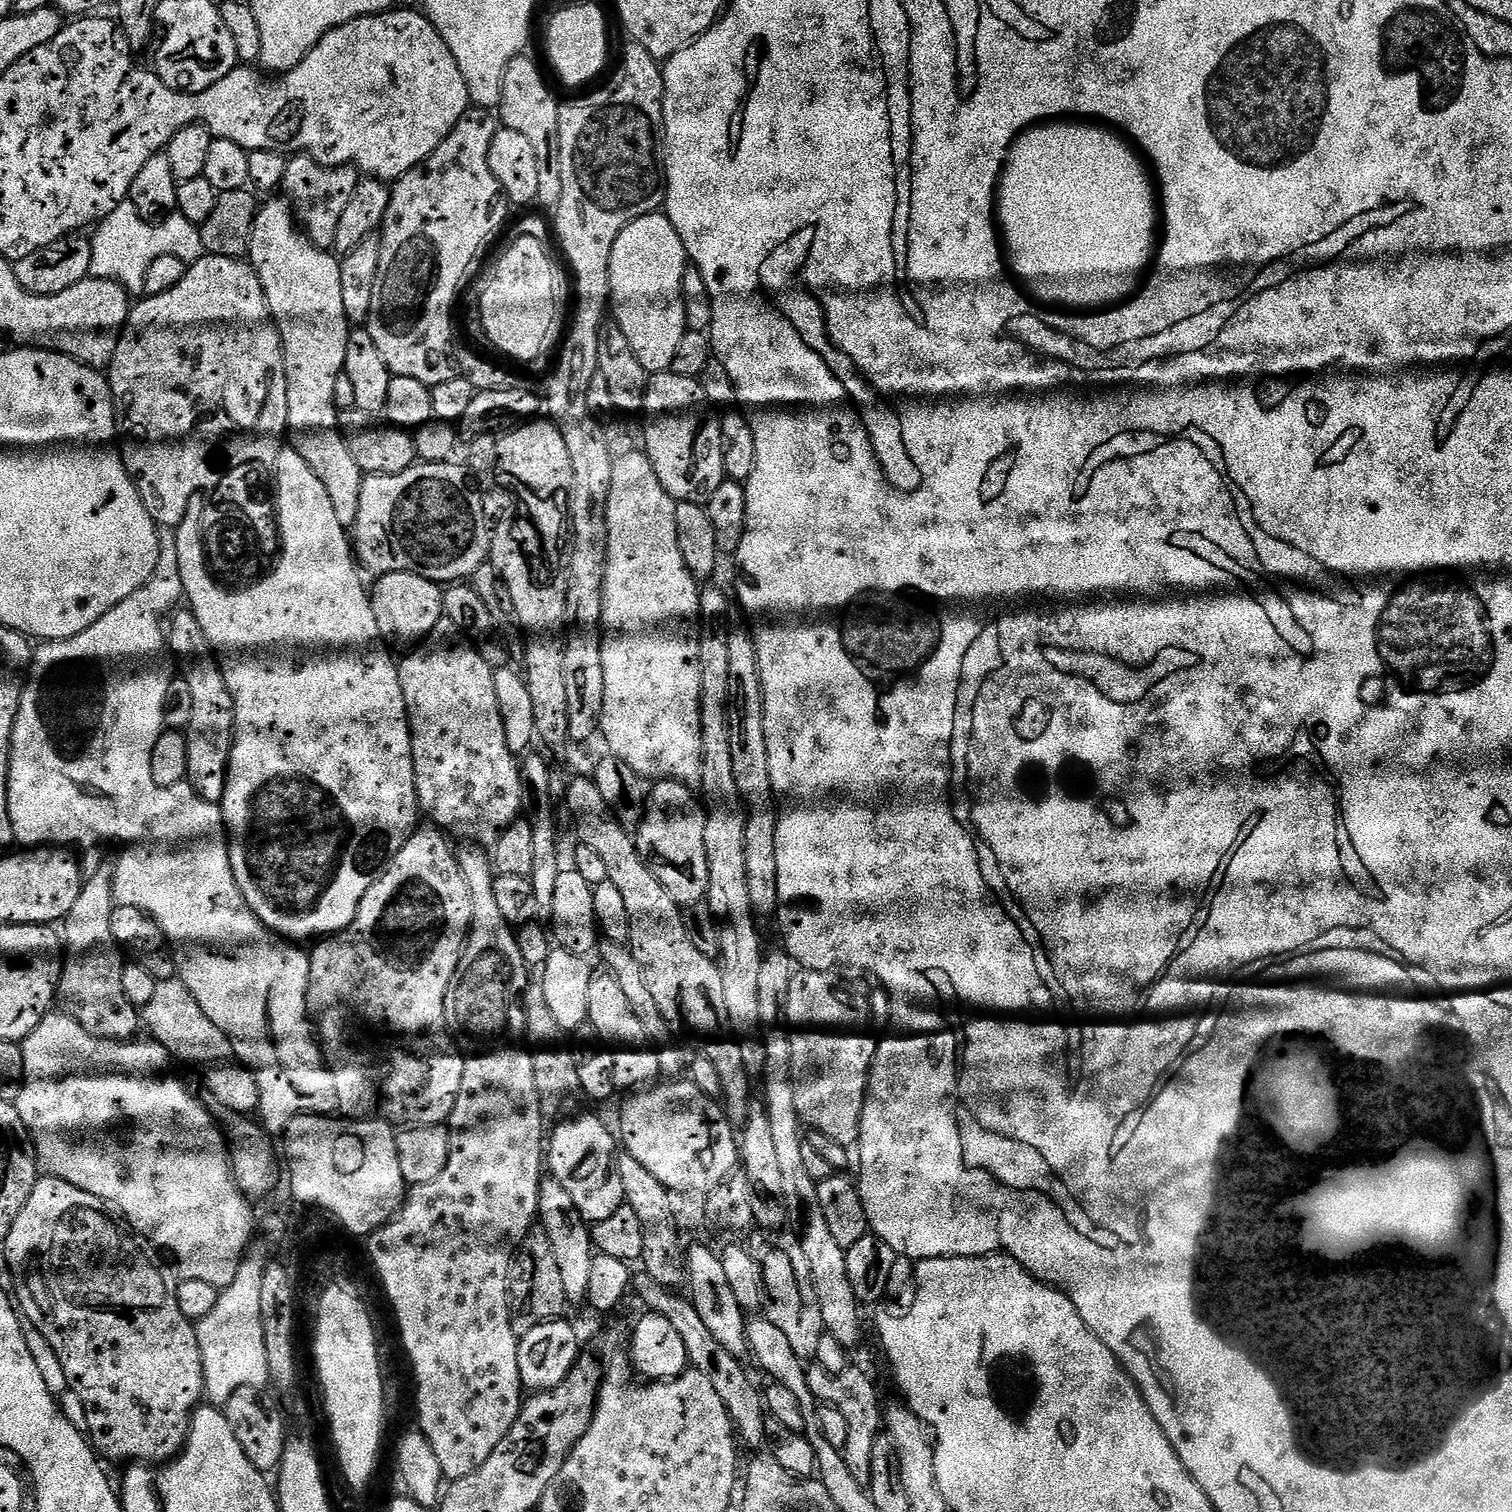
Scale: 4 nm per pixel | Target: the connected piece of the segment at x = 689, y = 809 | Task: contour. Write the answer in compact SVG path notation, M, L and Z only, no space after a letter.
M660 778L651 785L644 802L644 819L635 833L636 849L642 854L646 866L670 890L676 903L681 906L699 904L707 897L710 882L710 866L706 862L706 808L699 795L692 796L693 789L678 780Z

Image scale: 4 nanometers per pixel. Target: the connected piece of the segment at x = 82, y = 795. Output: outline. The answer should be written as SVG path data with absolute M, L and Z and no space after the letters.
M160 528L160 564L146 586L134 590L126 602L118 602L114 610L102 614L94 626L86 626L82 634L74 634L74 638L61 640L45 640L33 651L32 666L26 673L24 693L18 706L18 718L14 722L12 749L10 750L10 822L14 822L16 844L20 846L76 846L92 848L103 840L121 840L124 844L136 844L128 848L120 856L120 861L114 864L112 877L112 897L117 904L136 905L158 922L164 931L165 941L175 946L174 959L176 976L194 994L198 1006L230 1038L234 1046L234 1054L244 1067L252 1071L252 1077L258 1082L260 1107L258 1120L269 1136L283 1137L290 1122L299 1116L332 1116L338 1109L338 1090L334 1086L334 1071L324 1065L324 1056L320 1053L317 1033L314 1031L314 1020L311 1020L308 1007L308 983L310 982L310 955L303 952L303 947L289 942L269 931L250 910L246 898L242 898L242 890L238 890L238 882L234 878L234 870L230 866L228 853L228 837L224 826L224 816L220 813L219 804L211 804L193 790L191 784L185 782L174 786L158 786L154 782L154 773L150 771L150 754L154 754L154 742L165 732L164 707L166 706L166 690L170 690L170 682L174 678L174 668L168 665L170 649L166 639L166 617L173 606L181 603L184 596L182 586L182 566L178 566L178 550L176 549L176 533L170 528Z

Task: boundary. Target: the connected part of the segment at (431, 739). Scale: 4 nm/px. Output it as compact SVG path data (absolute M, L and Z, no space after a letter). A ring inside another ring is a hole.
M440 620L428 639L413 647L409 651L412 653L404 661L401 659L398 667L412 731L414 778L421 813L441 830L457 828L469 841L492 842L521 815L520 764L517 753L512 752L506 742L506 730L494 694L494 670L479 647L471 648L463 638L453 620Z

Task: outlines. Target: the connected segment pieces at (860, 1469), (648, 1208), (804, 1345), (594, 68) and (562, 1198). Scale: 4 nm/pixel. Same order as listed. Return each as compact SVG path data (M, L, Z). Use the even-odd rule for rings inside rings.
M815 1362L809 1363L807 1369L806 1382L817 1401L821 1405L834 1406L834 1410L839 1410L846 1418L846 1426L850 1426L850 1434L846 1437L846 1446L842 1450L850 1475L860 1484L870 1485L874 1438L882 1434L882 1407L880 1408L880 1396L876 1393L875 1382L856 1366L848 1367L842 1374L830 1374L830 1370L822 1370L822 1366Z
M621 1155L618 1159L618 1175L622 1177L622 1194L627 1208L638 1213L638 1222L642 1226L642 1268L654 1278L654 1282L662 1282L662 1286L673 1290L679 1289L686 1280L686 1252L680 1248L680 1228L676 1225L676 1208L672 1205L673 1193L668 1191L646 1166L642 1166L632 1156Z
M781 1231L773 1240L776 1241L769 1246L768 1253L762 1256L766 1293L762 1312L770 1322L774 1322L774 1326L778 1326L778 1330L782 1330L794 1354L808 1362L818 1354L818 1342L822 1342L826 1334L822 1309L818 1306L818 1297L814 1295L814 1278L810 1278L810 1265L806 1263L806 1254L802 1254L800 1237L795 1231Z
M572 4L552 16L548 24L548 60L564 84L588 84L608 60L608 24L596 4Z
M544 1178L540 1182L538 1224L546 1230L546 1238L550 1238L550 1246L554 1250L554 1263L558 1266L562 1290L566 1290L569 1305L583 1305L590 1290L590 1262L594 1255L592 1230L588 1221L582 1218L582 1214L578 1214L574 1198L570 1198L570 1193L553 1178Z

